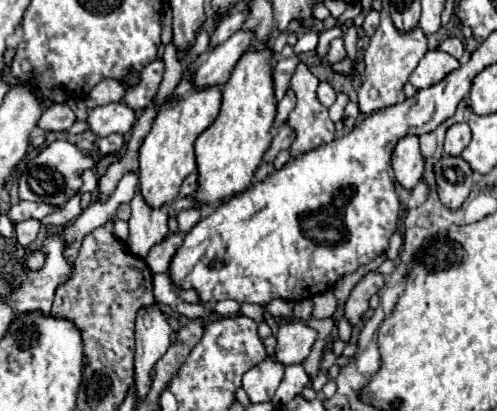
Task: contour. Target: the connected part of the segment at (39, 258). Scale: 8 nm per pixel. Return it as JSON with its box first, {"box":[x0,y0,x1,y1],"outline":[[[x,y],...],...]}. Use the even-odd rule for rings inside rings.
{"box":[25,250,45,272],"outline":[[[33,250],[33,252],[29,254],[29,258],[25,260],[25,264],[27,264],[27,268],[33,270],[33,272],[41,270],[43,264],[45,264],[45,252],[43,252],[43,250]]]}

